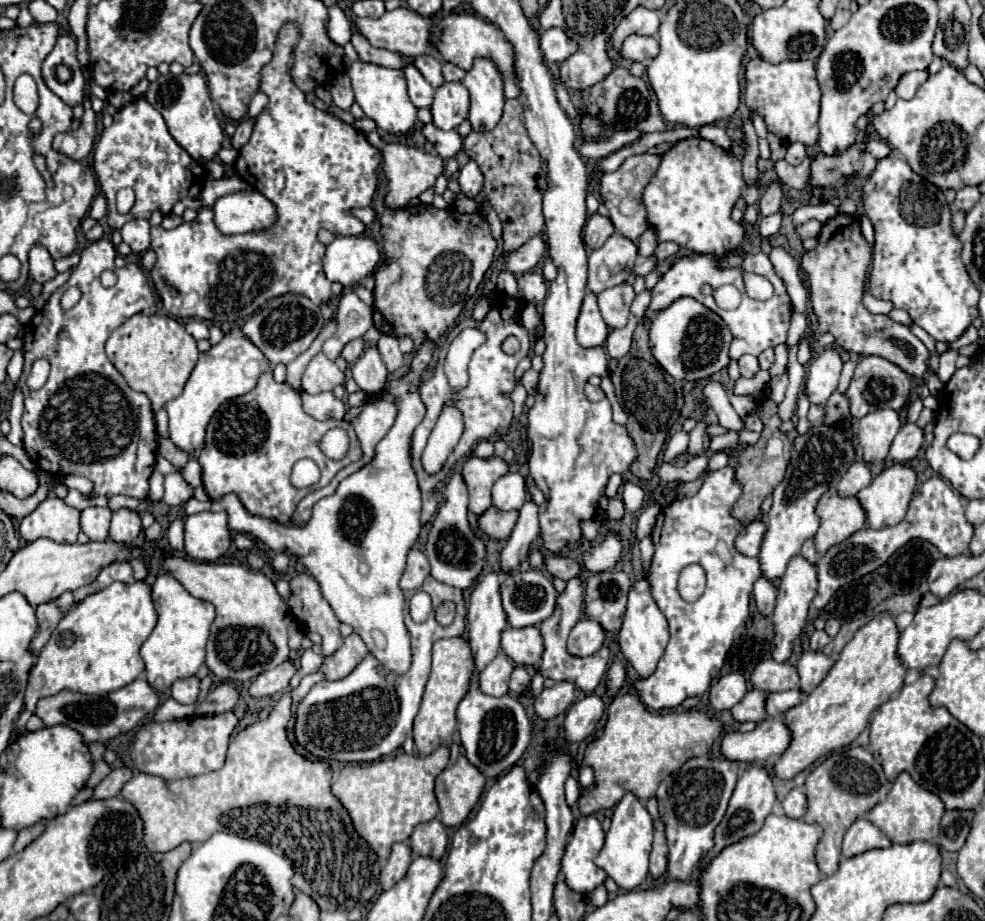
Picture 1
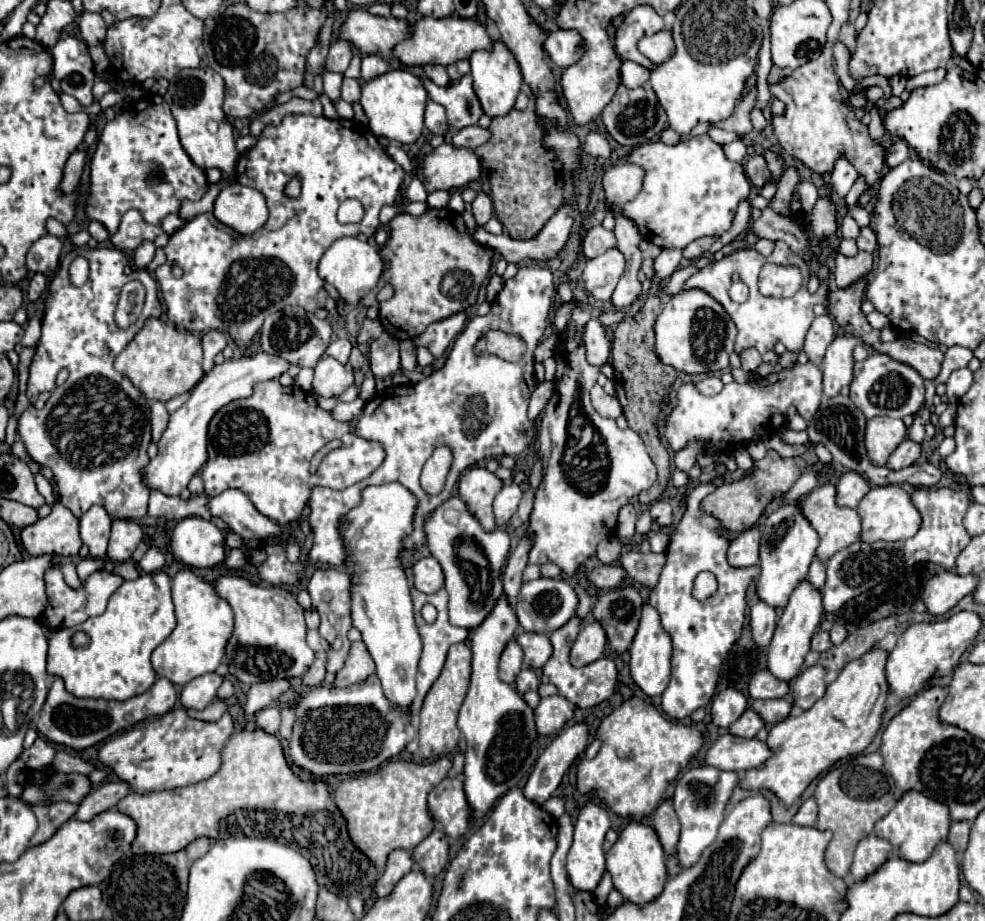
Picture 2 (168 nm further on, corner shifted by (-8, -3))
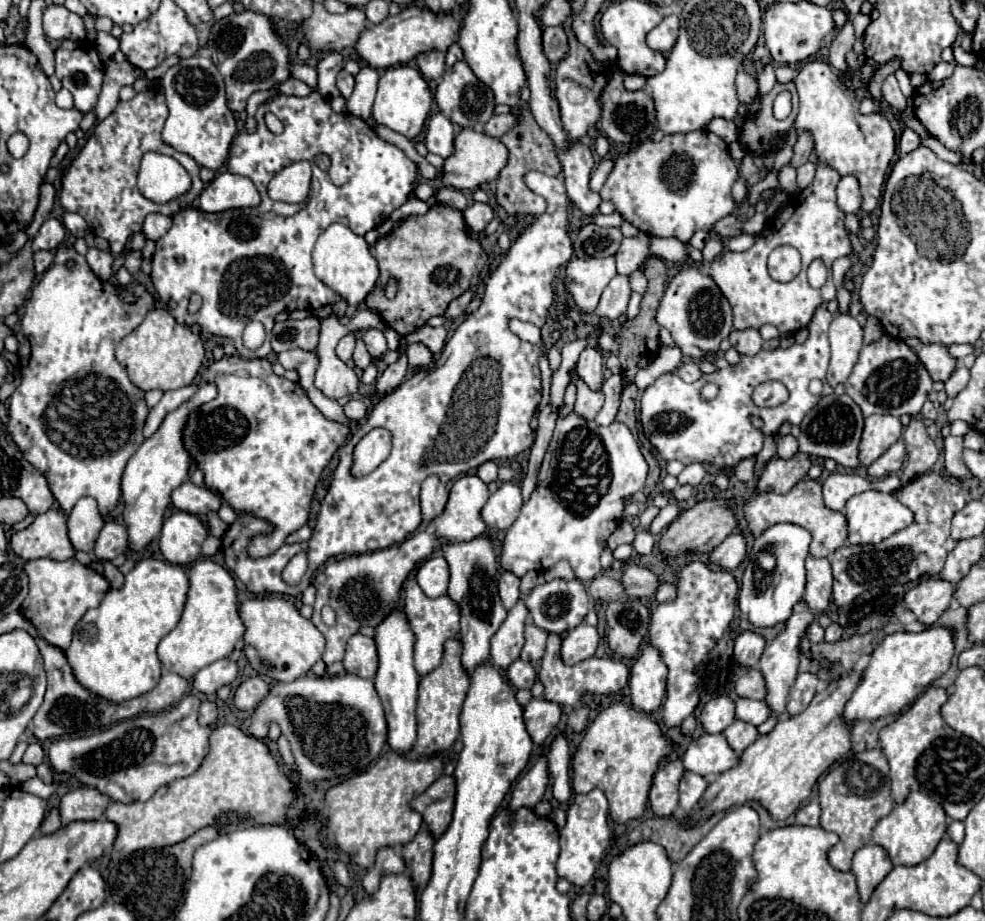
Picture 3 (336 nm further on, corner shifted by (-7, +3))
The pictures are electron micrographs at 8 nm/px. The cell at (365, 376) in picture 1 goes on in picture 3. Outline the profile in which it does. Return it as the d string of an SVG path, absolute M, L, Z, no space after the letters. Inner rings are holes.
M375 328L365 330L365 334L363 334L363 342L365 342L369 354L371 354L375 360L381 360L381 356L389 350L383 332L381 332L381 330L375 330Z

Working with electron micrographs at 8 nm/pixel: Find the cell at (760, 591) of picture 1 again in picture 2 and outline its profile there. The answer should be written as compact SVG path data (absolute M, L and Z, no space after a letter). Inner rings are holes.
M758 600L750 608L750 628L752 628L756 646L766 648L770 644L774 628L776 628L776 610L770 604L764 604L762 600Z

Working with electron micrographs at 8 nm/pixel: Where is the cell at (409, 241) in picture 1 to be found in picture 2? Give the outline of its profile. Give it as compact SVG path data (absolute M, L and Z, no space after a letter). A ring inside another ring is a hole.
M432 208L432 210L424 212L422 216L398 214L390 220L390 238L388 238L386 246L380 250L380 256L390 260L390 270L382 274L376 290L380 290L386 284L390 284L394 288L394 296L386 302L380 302L378 306L380 306L380 322L382 322L384 330L390 336L394 336L396 340L416 338L426 330L428 324L446 320L446 318L454 316L456 312L464 312L476 302L480 286L486 282L488 272L492 268L494 250L478 244L466 228L458 230L458 226L456 226L456 220L460 220L458 216L460 214L456 214L456 212L452 214L446 208L442 208L442 210Z

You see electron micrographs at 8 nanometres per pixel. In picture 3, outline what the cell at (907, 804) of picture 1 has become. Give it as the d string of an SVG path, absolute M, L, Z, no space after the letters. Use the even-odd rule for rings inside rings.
M913 792L889 816L877 822L877 826L873 828L873 842L877 846L883 846L883 850L887 850L895 866L917 866L919 862L925 862L933 854L935 846L945 834L945 828L947 828L947 816L943 808L929 796Z

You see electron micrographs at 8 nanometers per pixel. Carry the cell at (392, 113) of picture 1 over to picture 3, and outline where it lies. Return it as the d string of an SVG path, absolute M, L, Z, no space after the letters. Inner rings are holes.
M391 66L381 74L377 98L375 98L375 106L373 106L373 118L377 124L389 126L391 130L413 140L419 136L419 132L425 126L425 120L431 114L431 100L433 100L431 88L429 88L427 80L419 74L417 68L413 68L413 66Z

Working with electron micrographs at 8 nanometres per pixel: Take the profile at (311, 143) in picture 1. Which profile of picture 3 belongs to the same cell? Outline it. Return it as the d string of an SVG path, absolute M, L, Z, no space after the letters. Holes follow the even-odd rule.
M313 90L309 96L285 96L279 94L267 102L263 102L257 108L255 114L257 128L253 134L247 130L241 130L229 152L229 162L227 168L233 174L247 176L255 182L259 194L261 194L261 204L253 208L243 208L243 210L225 210L221 214L207 214L199 208L185 208L173 216L173 226L171 230L157 240L157 248L153 254L153 286L157 294L161 296L163 302L175 300L177 308L171 312L177 322L197 322L201 330L213 334L213 336L223 336L231 338L237 346L237 352L243 358L265 358L269 356L271 350L271 330L273 330L273 320L279 312L293 312L293 310L317 310L325 304L329 304L329 288L313 274L313 264L311 264L311 252L313 246L319 238L319 234L333 222L349 222L349 228L365 236L369 230L377 228L383 224L393 210L403 206L409 200L409 194L417 186L417 164L411 162L403 150L379 140L379 136L373 132L373 128L349 114L349 112L333 112L331 104L317 92ZM273 112L281 122L283 122L283 132L273 134L263 122L263 114ZM317 154L327 154L331 160L331 166L327 170L321 170L317 164L313 166L313 178L311 178L311 190L305 202L301 204L287 204L287 202L273 202L267 198L267 184L269 180L285 166L297 162L297 160L313 160ZM197 292L203 298L203 304L199 312L191 314L187 310L189 296ZM259 320L265 330L267 330L267 340L261 348L249 350L243 344L243 328L247 322Z

